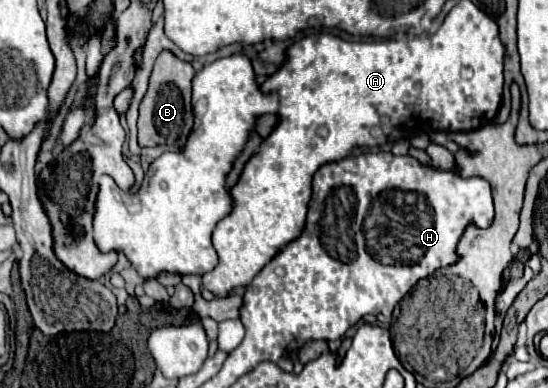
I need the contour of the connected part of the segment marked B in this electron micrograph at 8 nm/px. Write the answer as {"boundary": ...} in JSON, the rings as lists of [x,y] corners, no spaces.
{"boundary":[[[170,50],[160,52],[150,76],[148,92],[144,100],[140,102],[140,116],[138,116],[138,146],[140,148],[164,144],[164,140],[168,138],[178,138],[178,144],[186,140],[186,134],[190,132],[190,126],[192,126],[190,84],[194,74],[196,70],[192,68],[192,64],[182,62]]]}

